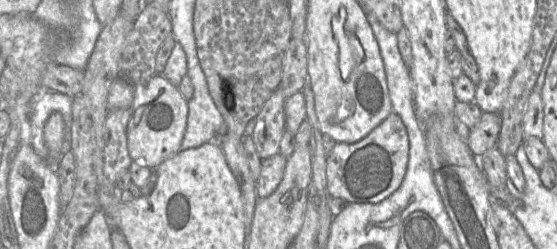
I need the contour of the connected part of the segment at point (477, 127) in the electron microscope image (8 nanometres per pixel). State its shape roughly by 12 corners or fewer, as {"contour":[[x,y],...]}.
{"contour":[[482,112],[467,130],[475,157],[496,146],[500,113]]}

